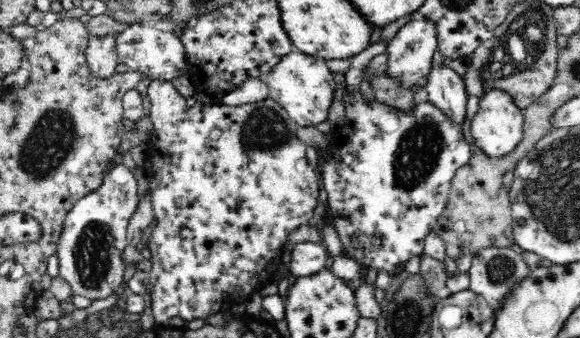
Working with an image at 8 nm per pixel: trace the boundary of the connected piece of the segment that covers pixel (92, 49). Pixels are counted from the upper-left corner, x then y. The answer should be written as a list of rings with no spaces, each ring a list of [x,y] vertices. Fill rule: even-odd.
[[[113,36],[100,38],[89,37],[89,43],[85,50],[87,65],[94,77],[102,80],[110,78],[114,74],[114,68],[119,63],[115,49]]]

